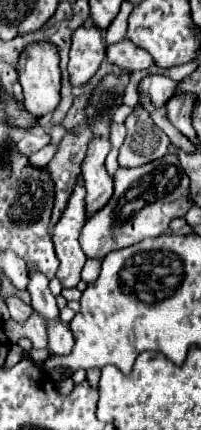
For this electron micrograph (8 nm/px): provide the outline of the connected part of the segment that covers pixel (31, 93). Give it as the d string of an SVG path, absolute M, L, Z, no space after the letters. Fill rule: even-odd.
M44 41L26 45L16 71L24 89L24 107L36 117L52 113L60 101L58 49Z

